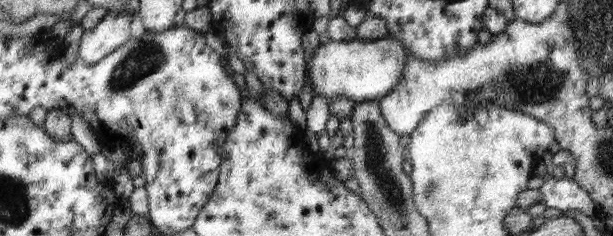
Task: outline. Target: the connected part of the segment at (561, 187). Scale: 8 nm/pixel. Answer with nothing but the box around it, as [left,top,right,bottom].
[538,177,596,217]

